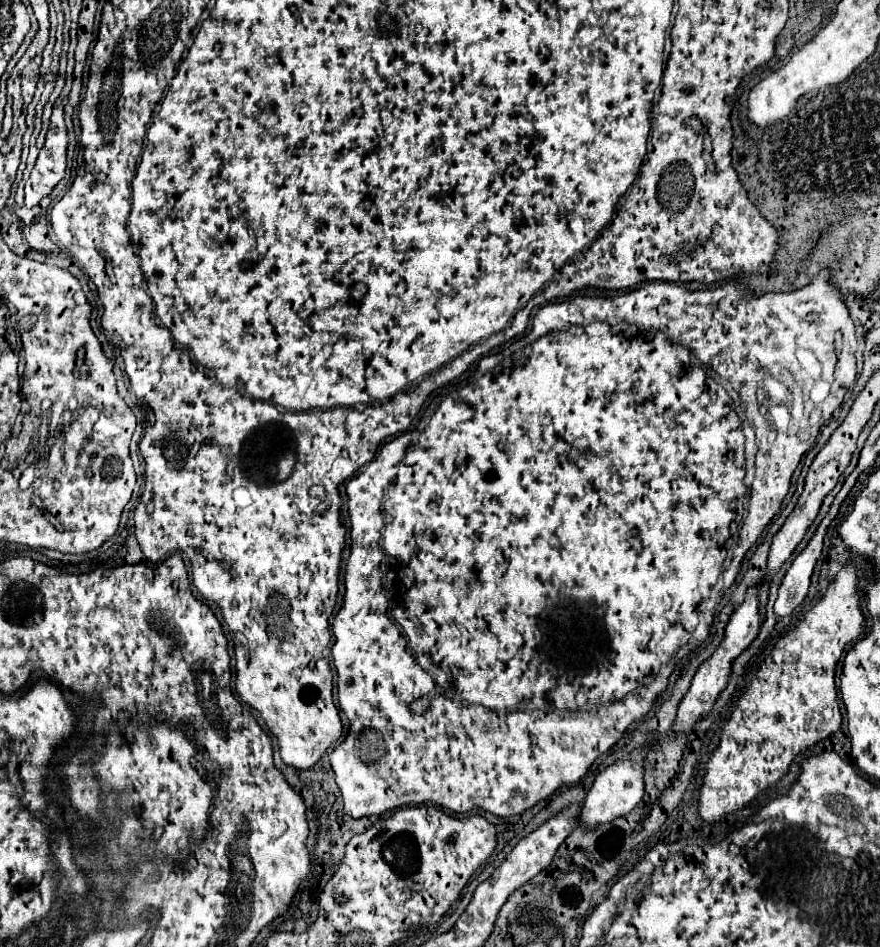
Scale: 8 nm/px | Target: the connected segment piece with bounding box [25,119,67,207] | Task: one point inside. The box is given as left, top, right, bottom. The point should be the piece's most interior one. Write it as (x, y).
(49, 169)

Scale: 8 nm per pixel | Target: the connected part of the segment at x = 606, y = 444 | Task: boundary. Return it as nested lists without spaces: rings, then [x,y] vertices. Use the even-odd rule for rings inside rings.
[[[835,259],[835,261],[831,261],[825,269],[821,269],[821,277],[815,277],[815,279],[813,279],[809,285],[805,285],[803,289],[789,291],[789,293],[765,293],[765,295],[761,295],[761,297],[751,295],[751,293],[749,293],[743,285],[739,285],[739,283],[725,283],[725,285],[721,285],[721,287],[703,289],[703,291],[685,291],[685,289],[679,287],[679,285],[657,281],[657,283],[647,283],[647,285],[635,289],[635,291],[629,291],[629,293],[619,295],[619,297],[613,297],[613,299],[603,299],[603,297],[578,294],[570,297],[567,301],[559,301],[559,303],[545,305],[545,307],[541,307],[541,309],[537,311],[537,315],[533,317],[533,325],[531,325],[531,329],[527,331],[527,333],[533,333],[533,339],[537,339],[537,341],[533,341],[533,343],[527,347],[527,335],[525,335],[523,339],[519,339],[519,341],[515,341],[513,345],[509,345],[507,349],[503,349],[499,355],[495,355],[495,357],[497,357],[497,363],[495,363],[495,367],[491,367],[491,369],[487,371],[487,375],[485,375],[485,373],[483,373],[483,377],[479,375],[475,381],[469,381],[465,387],[461,387],[459,391],[447,395],[447,397],[441,401],[441,405],[439,405],[437,411],[431,415],[431,419],[429,419],[429,423],[425,425],[425,429],[423,429],[421,433],[413,433],[413,441],[411,441],[411,437],[397,437],[397,439],[393,439],[393,441],[387,441],[387,443],[379,449],[377,457],[375,457],[361,473],[357,473],[353,479],[347,481],[345,489],[347,489],[347,495],[349,495],[351,555],[349,555],[349,561],[347,561],[347,565],[345,565],[345,597],[343,597],[343,605],[341,605],[339,613],[335,615],[335,619],[333,619],[333,633],[335,633],[333,663],[335,663],[337,675],[339,675],[339,681],[337,681],[339,705],[341,705],[341,709],[343,709],[343,713],[347,715],[347,719],[349,719],[351,725],[349,725],[349,733],[347,733],[345,741],[343,741],[339,747],[335,747],[335,749],[331,751],[331,755],[329,755],[333,773],[335,773],[335,781],[337,781],[339,789],[341,789],[343,801],[345,801],[345,813],[349,813],[351,817],[359,819],[359,817],[367,817],[367,815],[387,813],[387,811],[393,811],[393,809],[399,809],[399,807],[407,807],[407,805],[433,803],[433,805],[439,805],[439,807],[443,807],[443,809],[447,809],[447,811],[451,811],[451,813],[467,813],[467,811],[471,811],[471,809],[475,809],[475,807],[481,807],[481,809],[485,809],[485,811],[489,811],[489,813],[493,813],[493,815],[499,815],[499,817],[519,815],[519,813],[531,809],[533,805],[537,805],[541,799],[547,799],[559,785],[563,785],[563,783],[569,783],[569,785],[577,783],[577,781],[587,773],[587,769],[591,767],[591,763],[593,763],[599,755],[607,753],[607,751],[623,737],[625,729],[627,729],[633,721],[637,721],[637,719],[643,717],[647,711],[651,711],[651,707],[653,707],[657,695],[659,695],[661,691],[665,691],[665,687],[667,687],[667,677],[669,677],[669,673],[671,673],[671,667],[669,667],[669,665],[665,665],[665,667],[661,667],[661,665],[667,663],[667,661],[675,655],[675,651],[677,651],[681,645],[685,645],[685,643],[689,641],[689,637],[691,637],[691,635],[689,635],[687,621],[697,619],[699,605],[701,605],[703,599],[709,597],[709,591],[711,591],[711,587],[717,583],[719,575],[721,575],[721,579],[723,579],[723,591],[733,585],[733,581],[735,581],[735,577],[737,577],[737,573],[739,573],[739,567],[741,567],[741,561],[743,561],[745,553],[747,553],[749,547],[757,541],[757,537],[761,535],[761,531],[765,529],[765,525],[767,525],[767,523],[775,517],[775,513],[779,511],[779,507],[781,507],[781,503],[783,503],[783,499],[785,499],[785,495],[787,495],[787,491],[789,491],[789,487],[791,487],[791,477],[793,477],[793,473],[795,473],[795,469],[797,469],[801,457],[813,447],[813,443],[815,443],[815,439],[817,439],[817,435],[819,435],[819,429],[827,423],[827,419],[833,415],[833,411],[835,411],[837,407],[841,407],[841,403],[843,403],[843,399],[845,399],[845,393],[847,393],[849,387],[855,383],[855,373],[857,373],[857,369],[855,369],[855,349],[857,349],[855,323],[853,323],[853,319],[851,319],[851,315],[849,315],[849,309],[847,309],[847,305],[845,305],[845,301],[843,301],[841,289],[839,289],[835,283],[831,283],[833,271],[839,271],[839,269],[841,269],[841,261]],[[643,327],[655,327],[655,329],[659,329],[661,333],[645,331]],[[691,355],[695,355],[695,357],[701,361],[703,367],[713,367],[713,373],[719,375],[721,379],[729,381],[729,383],[735,383],[735,381],[757,381],[757,369],[764,374],[764,386],[758,386],[757,389],[757,403],[763,407],[765,415],[771,419],[771,425],[773,425],[773,431],[775,431],[775,433],[772,431],[772,434],[769,434],[769,443],[773,443],[773,447],[767,447],[767,451],[763,451],[763,447],[761,447],[759,459],[755,459],[755,455],[750,455],[750,477],[746,477],[745,469],[745,435],[743,435],[743,429],[741,429],[741,419],[739,419],[739,415],[737,415],[735,409],[733,409],[733,401],[731,401],[731,397],[725,393],[725,389],[723,389],[719,383],[715,383],[715,381],[707,375],[707,371],[705,371],[701,365],[697,365],[697,363],[693,361]],[[775,371],[780,371],[779,380],[775,379]],[[553,383],[557,383],[557,389],[519,389],[519,387],[551,387]],[[381,499],[383,499],[383,507],[385,507],[385,509],[383,509],[383,511],[385,511],[383,551],[385,551],[385,559],[387,559],[385,591],[383,591],[384,574],[381,571],[383,551],[381,551],[381,547],[379,547],[381,540],[381,519],[383,519],[383,515],[381,515]],[[389,607],[391,607],[391,615],[393,615],[395,623],[397,623],[397,625],[403,629],[403,633],[407,635],[407,639],[409,639],[409,643],[411,643],[411,649],[415,651],[417,661],[413,659],[413,655],[411,655],[411,651],[409,651],[409,647],[407,647],[407,643],[405,643],[405,637],[401,635],[401,631],[397,631],[397,625],[393,623],[393,619],[389,619]],[[433,681],[439,683],[439,687],[445,687],[445,691],[447,691],[447,681],[449,681],[449,693],[453,691],[455,699],[459,699],[459,701],[463,701],[463,703],[457,703],[457,701],[449,699],[447,695],[437,693],[437,691],[435,691],[437,685],[435,685]],[[465,703],[477,703],[477,705],[483,705],[483,707],[465,705]],[[505,709],[529,709],[529,711],[497,713],[497,711],[505,711]],[[533,709],[545,709],[545,711],[557,711],[557,713],[559,713],[559,711],[565,711],[565,709],[573,709],[573,711],[569,711],[569,713],[559,713],[559,715],[547,715],[545,711],[533,711]]]

